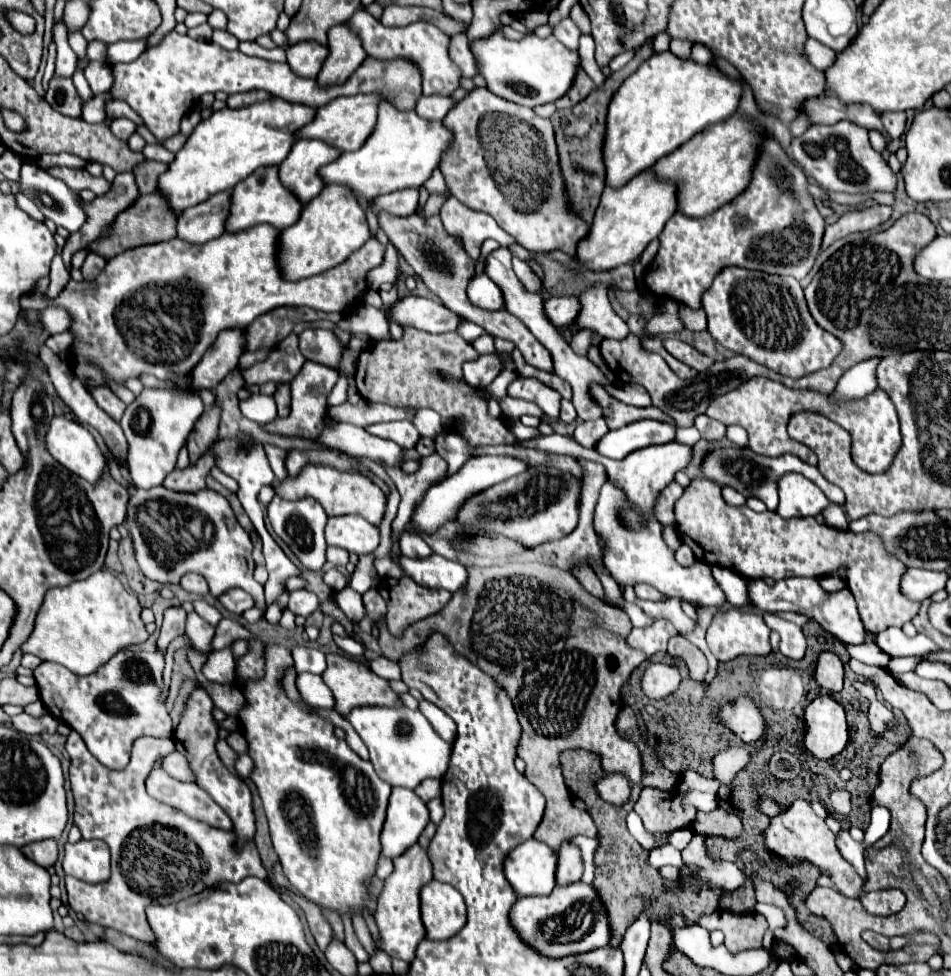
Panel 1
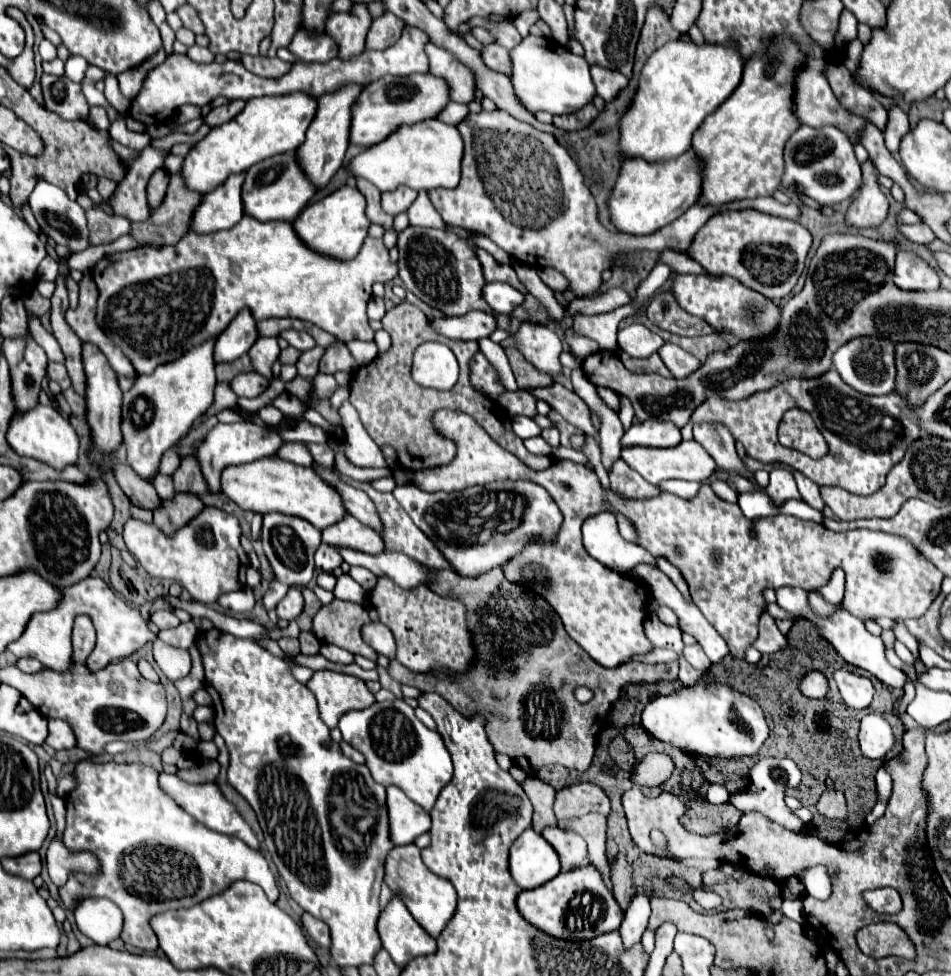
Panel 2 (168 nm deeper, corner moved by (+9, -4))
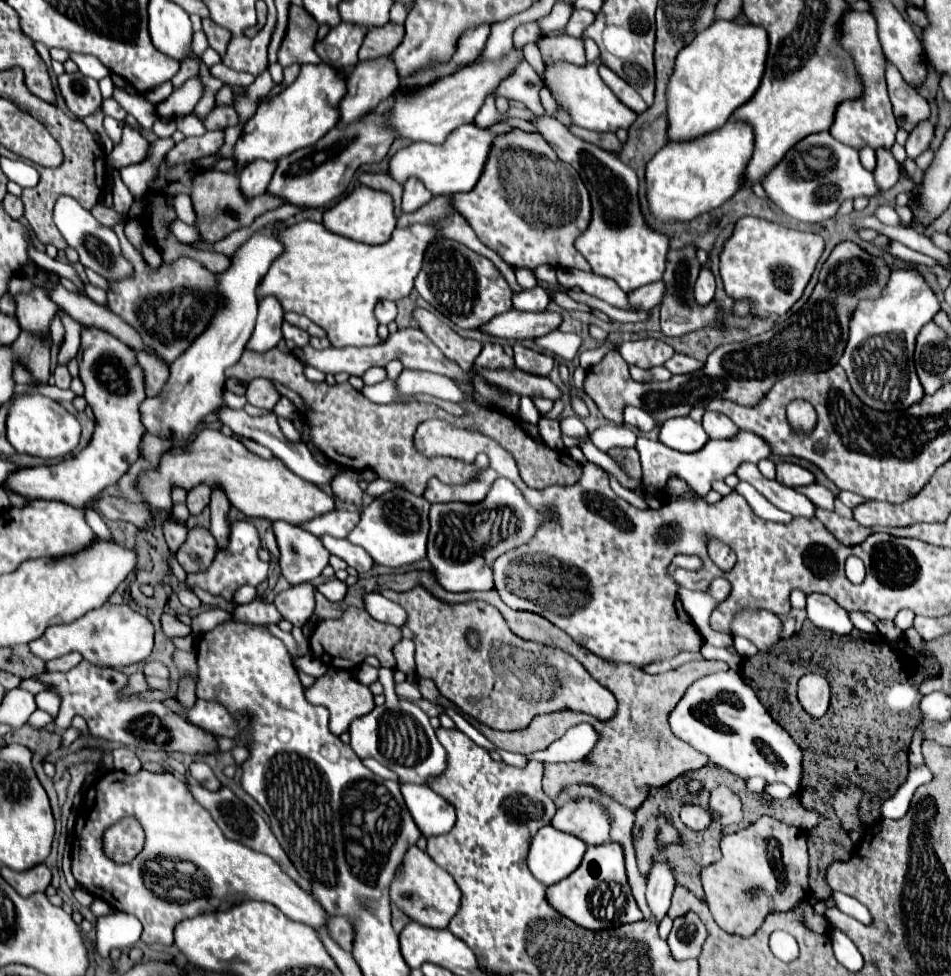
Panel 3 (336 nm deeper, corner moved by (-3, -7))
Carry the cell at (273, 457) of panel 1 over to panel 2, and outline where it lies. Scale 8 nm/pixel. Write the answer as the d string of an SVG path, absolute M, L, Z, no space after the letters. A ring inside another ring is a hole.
M286 442L284 446L280 446L278 454L280 454L280 458L290 460L294 464L302 464L302 466L310 466L314 462L306 442Z

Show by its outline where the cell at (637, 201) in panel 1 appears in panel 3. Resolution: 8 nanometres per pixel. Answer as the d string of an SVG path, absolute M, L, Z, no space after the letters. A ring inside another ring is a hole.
M726 123L716 133L700 137L700 141L688 141L688 145L664 145L646 165L646 199L650 213L662 223L688 223L698 215L720 207L742 187L744 167L752 155L752 129L744 123Z

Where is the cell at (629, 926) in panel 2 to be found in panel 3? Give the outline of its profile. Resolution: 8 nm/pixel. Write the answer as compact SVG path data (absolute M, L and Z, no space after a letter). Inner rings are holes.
M660 863L654 865L650 875L648 875L648 889L646 889L646 901L652 911L652 919L656 923L662 921L662 917L668 913L670 907L670 897L674 891L676 883L672 877L672 871L668 865Z

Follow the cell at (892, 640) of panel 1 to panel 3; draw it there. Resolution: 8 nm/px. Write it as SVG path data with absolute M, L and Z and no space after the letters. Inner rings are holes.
M852 611L852 613L850 613L850 619L852 619L852 623L854 623L856 629L860 629L860 631L864 631L864 633L868 633L868 635L880 635L878 627L876 627L864 613Z

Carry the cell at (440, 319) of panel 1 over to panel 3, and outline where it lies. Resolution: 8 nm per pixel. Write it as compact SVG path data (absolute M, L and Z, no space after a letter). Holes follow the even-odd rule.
M510 309L483 325L480 330L501 339L534 339L554 331L560 325L560 315L550 311L522 313Z

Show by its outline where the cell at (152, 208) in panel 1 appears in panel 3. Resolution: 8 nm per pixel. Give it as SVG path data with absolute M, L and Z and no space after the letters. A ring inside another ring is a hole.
M198 173L192 179L192 205L196 213L196 229L200 231L202 241L216 243L222 237L230 235L232 231L250 225L258 215L262 215L268 209L274 209L282 205L284 201L272 201L270 197L256 197L252 201L244 201L244 197L238 191L238 177L232 177L232 173Z

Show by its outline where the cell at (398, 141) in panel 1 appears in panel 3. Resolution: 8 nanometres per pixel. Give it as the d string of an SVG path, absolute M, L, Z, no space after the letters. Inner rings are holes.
M460 125L440 145L412 143L394 153L388 163L388 173L398 183L404 183L408 177L416 177L428 187L428 191L432 191L432 195L472 191L482 173L492 139L494 139L492 133L482 131L476 125Z

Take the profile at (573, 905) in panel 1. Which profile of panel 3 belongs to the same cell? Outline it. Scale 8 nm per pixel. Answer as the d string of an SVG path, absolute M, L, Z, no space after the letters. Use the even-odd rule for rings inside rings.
M604 843L598 847L590 847L584 853L580 867L572 875L546 889L546 899L550 907L556 909L562 917L590 931L614 929L618 925L644 919L626 883L624 853L618 843Z

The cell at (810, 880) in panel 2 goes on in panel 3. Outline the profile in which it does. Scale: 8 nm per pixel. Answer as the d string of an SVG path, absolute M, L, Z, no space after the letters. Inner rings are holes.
M838 891L832 893L832 899L834 899L834 903L836 903L836 907L840 911L844 911L844 913L848 913L852 917L858 917L858 921L862 921L862 923L870 921L868 911L866 911L866 907L860 901L856 901L856 899L852 899L852 897L844 895L844 893L838 893Z

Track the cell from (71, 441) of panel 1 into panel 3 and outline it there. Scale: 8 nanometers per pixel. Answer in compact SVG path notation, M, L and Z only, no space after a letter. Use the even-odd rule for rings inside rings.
M14 395L8 419L6 419L6 435L12 447L18 453L34 455L40 459L54 459L72 453L80 443L80 423L68 413L58 401L44 395Z

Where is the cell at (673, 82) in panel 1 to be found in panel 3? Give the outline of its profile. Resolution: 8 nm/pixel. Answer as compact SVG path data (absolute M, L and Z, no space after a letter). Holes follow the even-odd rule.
M714 21L676 55L674 71L666 85L666 137L668 141L692 141L718 131L734 109L744 105L760 85L768 53L768 35L758 25Z

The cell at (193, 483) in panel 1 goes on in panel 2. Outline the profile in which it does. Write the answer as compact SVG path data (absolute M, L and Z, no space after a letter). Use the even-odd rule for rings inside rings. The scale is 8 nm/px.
M176 494L172 500L162 502L162 508L154 512L154 526L164 534L176 534L180 526L186 526L202 510L202 502L194 494Z

